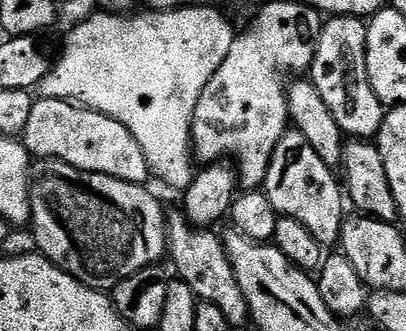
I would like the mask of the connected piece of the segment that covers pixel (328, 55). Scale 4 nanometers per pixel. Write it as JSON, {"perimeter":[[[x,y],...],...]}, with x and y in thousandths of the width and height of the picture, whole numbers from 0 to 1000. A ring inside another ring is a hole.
{"perimeter":[[[818,48],[800,57],[778,130],[764,239],[768,257],[783,272],[783,284],[793,284],[793,308],[803,308],[813,344],[823,344],[823,369],[833,369],[833,381],[847,399],[850,414],[914,426],[936,408],[936,387],[946,378],[951,320],[931,296],[931,284],[921,284],[921,272],[911,260],[911,224],[901,224],[904,88],[904,69],[884,48]]]}

